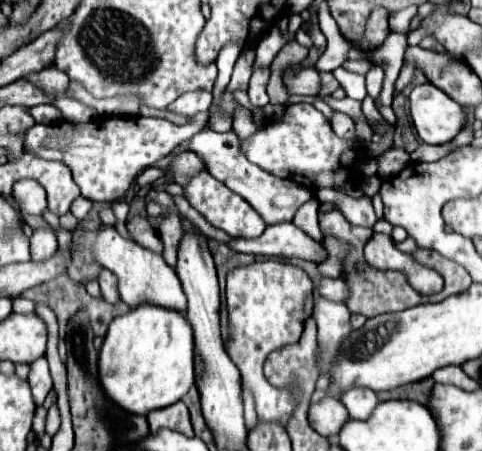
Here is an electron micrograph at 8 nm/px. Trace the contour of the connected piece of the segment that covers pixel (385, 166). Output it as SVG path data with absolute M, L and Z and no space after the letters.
M387 149L381 157L377 157L377 175L379 177L393 177L393 173L399 173L409 163L409 155L403 149Z

